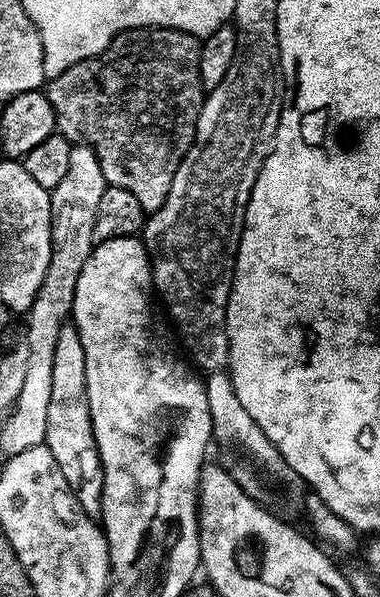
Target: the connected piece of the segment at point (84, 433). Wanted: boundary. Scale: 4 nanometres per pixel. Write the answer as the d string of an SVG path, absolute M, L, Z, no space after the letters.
M66 323L60 330L60 338L56 341L56 354L52 354L52 398L48 398L48 430L45 446L52 450L52 458L56 458L56 466L64 478L68 478L68 486L74 492L76 502L86 513L93 517L102 514L102 463L96 446L96 438L92 430L92 414L88 406L86 393L86 371L84 370L84 346L80 342L80 334L73 323Z

